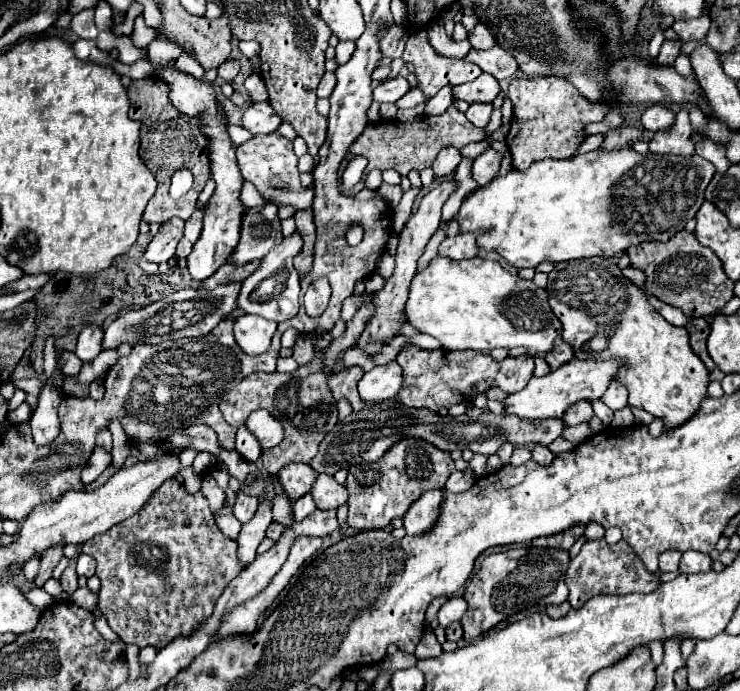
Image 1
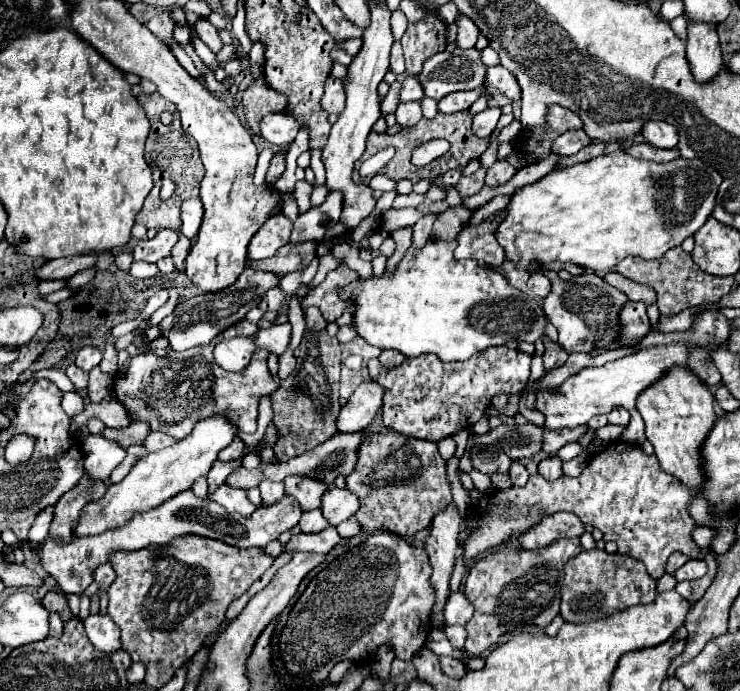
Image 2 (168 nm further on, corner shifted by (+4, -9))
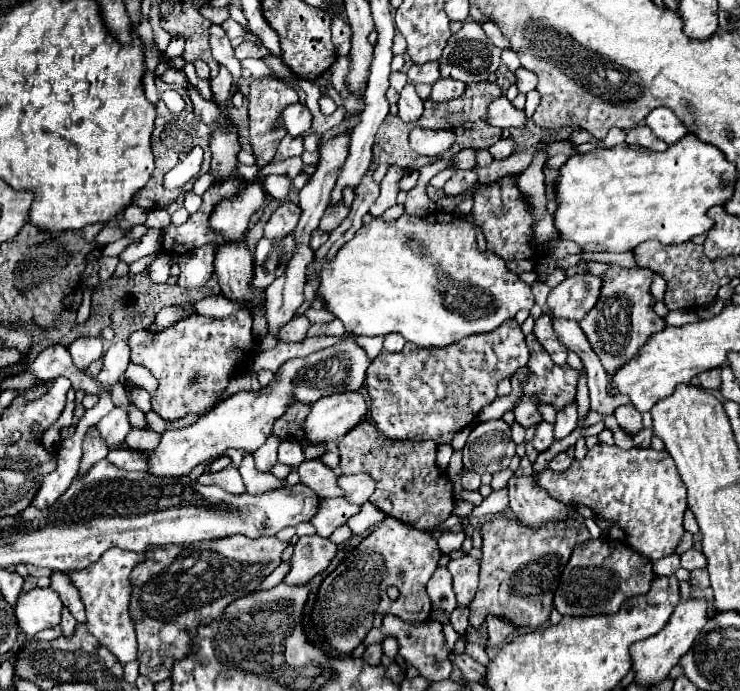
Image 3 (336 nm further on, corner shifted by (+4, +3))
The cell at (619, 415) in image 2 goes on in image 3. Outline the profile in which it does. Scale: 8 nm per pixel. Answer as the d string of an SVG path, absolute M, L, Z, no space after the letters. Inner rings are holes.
M628 404L628 406L620 406L616 408L614 412L620 428L628 434L628 436L634 436L636 432L640 432L644 426L642 426L642 414L640 412L634 412L634 406Z

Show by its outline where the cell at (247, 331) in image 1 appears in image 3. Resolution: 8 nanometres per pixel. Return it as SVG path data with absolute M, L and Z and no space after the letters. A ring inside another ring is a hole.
M296 316L294 320L290 320L290 324L286 324L286 328L282 328L278 338L284 340L284 342L304 342L308 328L310 328L308 318L306 316Z

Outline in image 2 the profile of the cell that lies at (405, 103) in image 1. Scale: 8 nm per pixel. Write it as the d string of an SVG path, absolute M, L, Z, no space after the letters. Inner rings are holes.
M406 102L406 104L398 104L396 108L396 122L400 126L414 126L418 120L422 118L422 110L420 110L420 102Z

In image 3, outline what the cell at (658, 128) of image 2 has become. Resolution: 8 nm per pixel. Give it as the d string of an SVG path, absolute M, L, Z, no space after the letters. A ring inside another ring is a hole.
M656 108L644 120L666 144L676 144L688 134L688 128L678 120L678 116L670 108Z

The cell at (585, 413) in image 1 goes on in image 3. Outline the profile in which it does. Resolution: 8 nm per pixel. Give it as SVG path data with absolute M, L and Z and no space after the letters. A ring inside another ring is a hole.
M542 422L542 424L536 428L536 434L534 434L534 438L532 438L532 446L534 446L538 452L548 450L550 444L554 442L552 432L554 432L554 426L548 424L548 422Z

